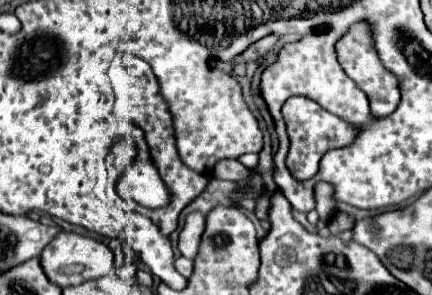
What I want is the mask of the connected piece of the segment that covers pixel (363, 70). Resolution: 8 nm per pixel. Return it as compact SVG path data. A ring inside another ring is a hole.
M355 24L339 42L337 42L337 52L339 52L339 64L343 66L343 70L347 72L349 78L353 78L354 82L363 90L371 106L371 116L373 118L385 118L389 116L397 104L399 104L399 84L397 78L387 72L383 68L383 64L377 58L377 52L371 44L371 34L369 28L365 24Z

